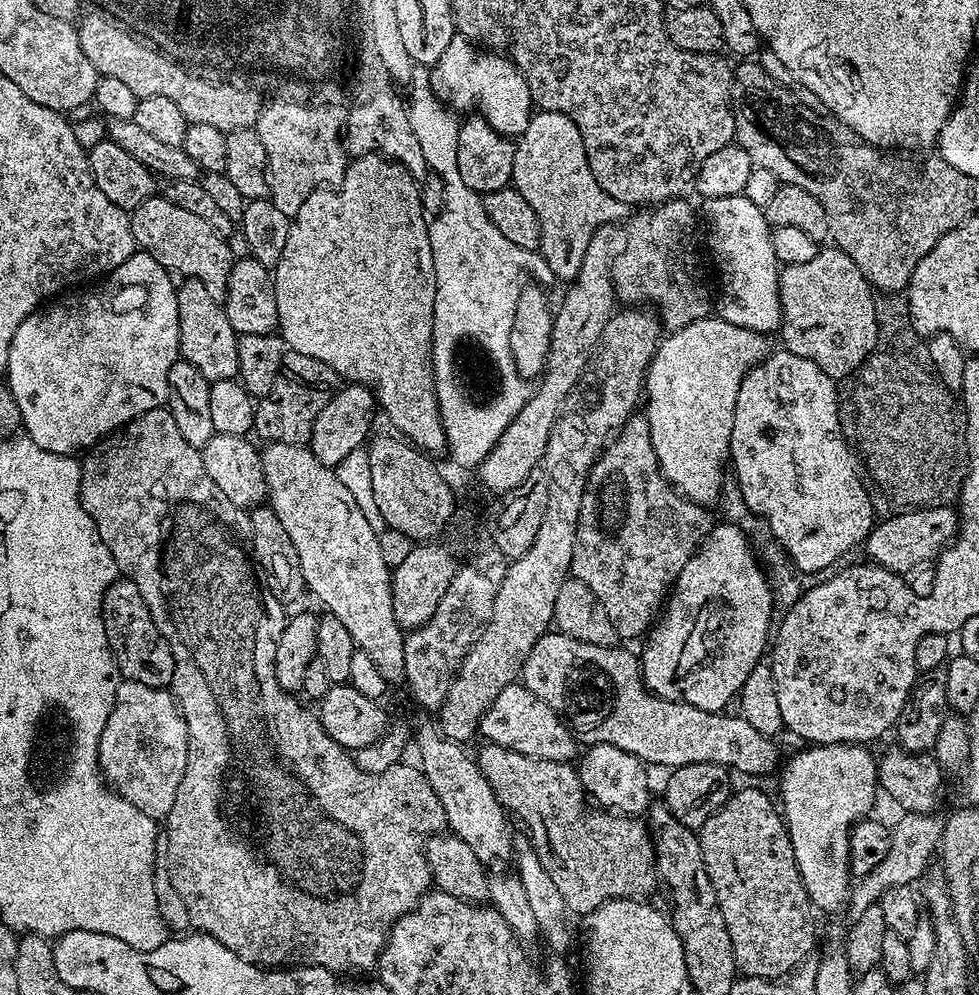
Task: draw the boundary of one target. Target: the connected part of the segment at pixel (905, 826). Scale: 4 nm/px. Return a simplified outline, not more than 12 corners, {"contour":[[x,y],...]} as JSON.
{"contour":[[901,815],[890,850],[853,883],[849,921],[894,886],[915,885],[937,855],[943,819]]}

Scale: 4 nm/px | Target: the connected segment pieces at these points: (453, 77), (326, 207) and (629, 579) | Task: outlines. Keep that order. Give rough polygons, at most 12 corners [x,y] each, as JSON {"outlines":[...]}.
{"outlines":[[[457,34],[431,65],[432,93],[523,136],[530,86],[507,55]],[[358,156],[274,269],[278,334],[446,448],[417,177]],[[633,414],[588,472],[571,575],[643,637],[714,526]]]}

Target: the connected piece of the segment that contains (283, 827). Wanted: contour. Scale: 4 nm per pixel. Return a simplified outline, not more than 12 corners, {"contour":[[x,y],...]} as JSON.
{"contour":[[167,407],[80,504],[174,654],[191,927],[375,969],[446,810],[278,686],[238,510]]}

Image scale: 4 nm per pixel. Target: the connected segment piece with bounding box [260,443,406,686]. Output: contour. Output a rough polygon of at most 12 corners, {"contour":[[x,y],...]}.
{"contour":[[302,444],[263,445],[305,589],[404,678],[377,529]]}

